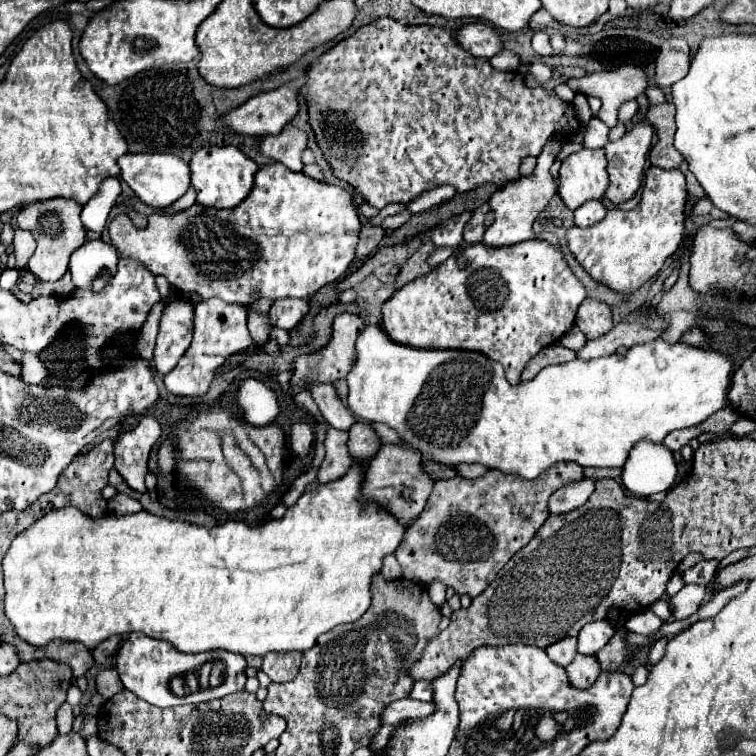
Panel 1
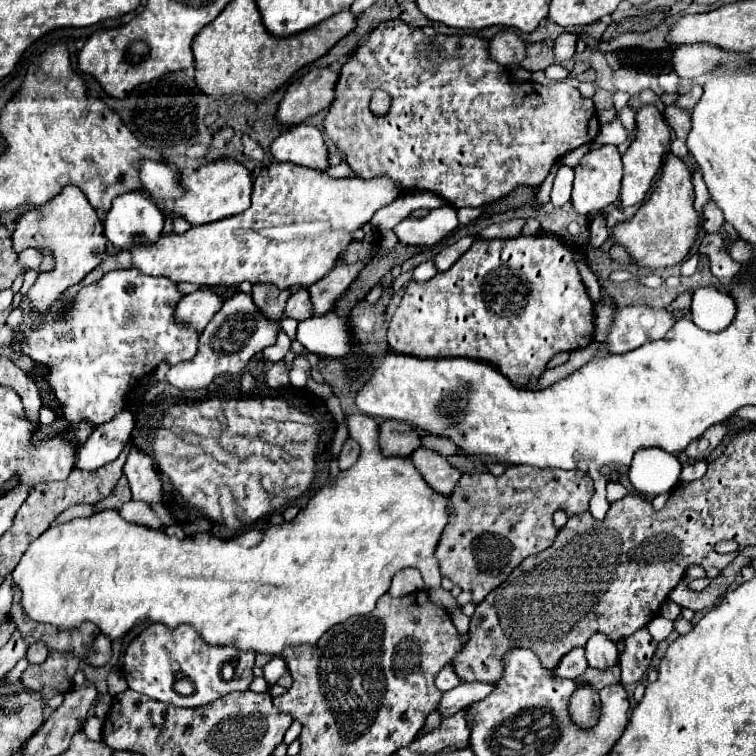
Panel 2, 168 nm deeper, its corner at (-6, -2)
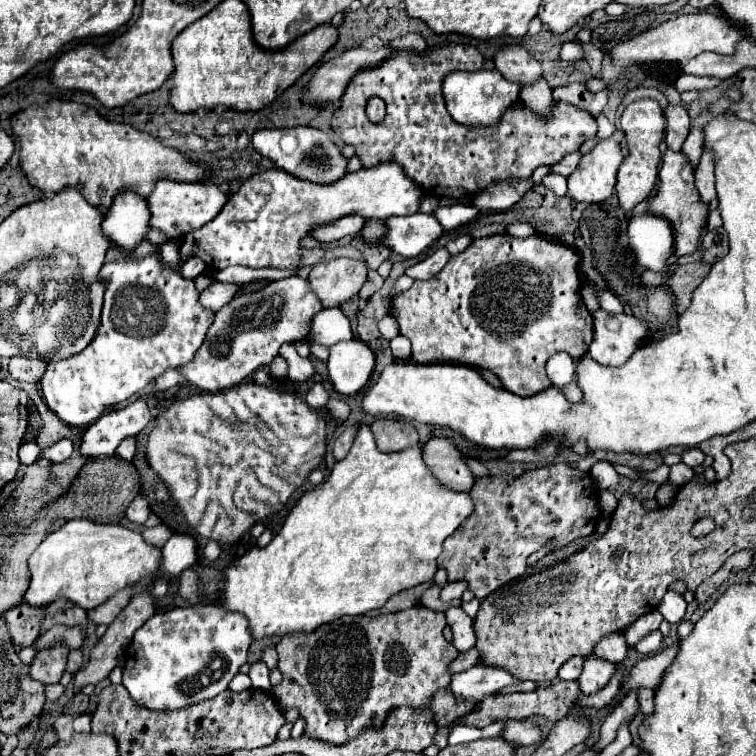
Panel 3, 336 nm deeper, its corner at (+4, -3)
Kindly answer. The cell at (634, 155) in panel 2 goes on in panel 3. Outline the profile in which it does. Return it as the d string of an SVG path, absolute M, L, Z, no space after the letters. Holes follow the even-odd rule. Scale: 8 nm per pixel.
M649 98L629 104L625 108L625 112L621 114L621 130L625 132L625 138L627 138L629 156L623 160L623 164L619 168L615 190L619 196L621 208L631 212L639 202L643 202L653 192L653 188L657 184L657 172L659 172L659 164L661 164L659 144L663 142L663 134L665 134L663 108L659 106L657 100L649 100Z

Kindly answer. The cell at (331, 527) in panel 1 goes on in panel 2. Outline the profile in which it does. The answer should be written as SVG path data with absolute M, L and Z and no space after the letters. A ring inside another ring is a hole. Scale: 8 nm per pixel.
M361 413L359 415L347 415L345 425L347 425L349 437L353 437L361 445L359 461L351 469L341 471L337 475L337 479L333 479L331 483L321 487L309 499L307 507L297 513L297 517L293 521L285 521L283 525L271 525L267 531L249 529L249 531L243 531L243 533L239 533L239 535L235 535L233 539L227 539L227 541L217 539L211 533L195 533L195 535L189 535L185 539L177 539L173 535L167 535L165 529L151 529L151 527L135 525L135 523L131 525L131 523L123 521L115 509L105 509L105 511L93 513L91 517L71 519L67 523L53 525L53 527L45 529L35 541L31 541L31 545L27 547L27 551L23 553L23 557L19 559L17 567L11 573L13 575L13 585L17 587L17 591L21 595L23 611L35 623L47 623L47 625L53 625L59 631L71 631L71 629L77 629L79 625L83 625L85 621L91 621L109 639L121 639L131 627L139 625L139 623L163 623L171 631L177 629L179 625L191 625L203 637L203 641L209 643L209 645L233 645L233 647L245 649L245 651L281 655L287 647L315 645L319 641L319 637L329 627L339 625L339 623L347 621L353 615L371 613L375 609L377 599L383 593L387 593L387 589L391 585L391 577L397 571L405 569L405 567L417 567L429 589L441 587L441 573L439 573L437 559L433 557L433 551L435 551L435 545L441 537L443 527L447 525L447 497L439 497L439 493L435 493L429 485L425 485L425 481L419 477L419 471L411 465L411 461L407 457L383 457L379 453L379 447L377 447L379 427L377 427L373 417L367 417L367 415L361 415Z

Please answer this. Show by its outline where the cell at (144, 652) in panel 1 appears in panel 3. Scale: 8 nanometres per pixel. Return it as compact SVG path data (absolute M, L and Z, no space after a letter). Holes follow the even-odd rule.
M181 606L173 608L169 612L155 614L149 618L133 636L129 650L133 656L123 666L123 686L129 690L133 702L137 706L149 708L149 710L181 710L193 704L199 704L203 700L215 698L219 692L227 690L227 684L231 678L239 672L239 668L247 662L247 648L251 644L249 634L249 622L241 612L227 612L219 606ZM213 656L221 656L221 664L217 668L213 666ZM181 686L187 686L187 692L181 690Z

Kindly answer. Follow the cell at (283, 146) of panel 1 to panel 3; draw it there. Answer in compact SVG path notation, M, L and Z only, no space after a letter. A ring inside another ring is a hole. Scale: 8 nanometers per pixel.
M299 126L299 128L265 128L257 130L253 136L253 148L273 160L273 164L301 180L317 182L317 184L331 184L341 180L347 174L349 160L343 156L341 148L333 142L333 138L317 128Z

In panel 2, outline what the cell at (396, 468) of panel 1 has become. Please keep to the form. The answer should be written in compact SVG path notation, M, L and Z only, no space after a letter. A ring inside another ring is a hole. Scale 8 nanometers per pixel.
M419 447L415 453L411 453L411 461L415 469L421 473L421 477L425 479L425 483L443 497L451 493L451 489L461 477L461 471L453 469L445 457L425 447Z

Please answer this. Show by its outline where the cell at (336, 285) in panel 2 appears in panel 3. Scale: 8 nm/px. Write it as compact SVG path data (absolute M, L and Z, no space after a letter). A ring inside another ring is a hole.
M333 258L323 260L313 266L309 282L313 292L319 294L323 306L339 306L345 300L359 294L367 280L367 266L361 260L353 258Z

